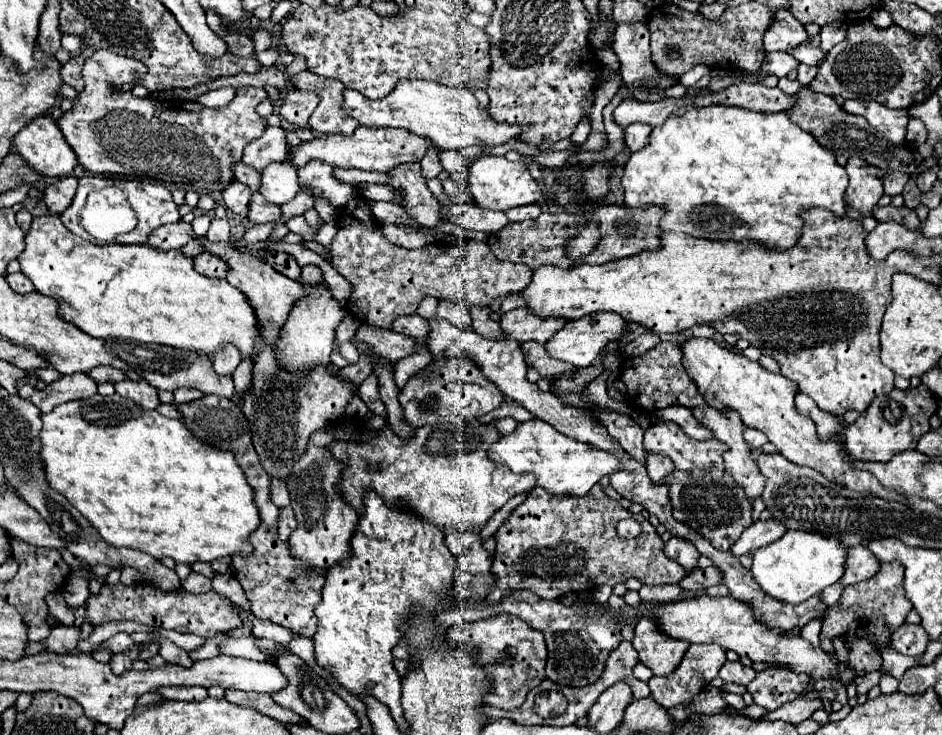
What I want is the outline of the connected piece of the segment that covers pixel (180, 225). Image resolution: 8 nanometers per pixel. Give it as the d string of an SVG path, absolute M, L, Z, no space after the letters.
M178 221L178 223L166 225L166 227L154 229L148 237L148 245L168 251L168 249L180 249L182 245L186 245L192 239L194 239L192 227L184 221Z

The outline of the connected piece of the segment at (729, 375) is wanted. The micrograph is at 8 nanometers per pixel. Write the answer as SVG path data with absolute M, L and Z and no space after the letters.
M690 337L680 345L680 351L682 351L682 365L688 377L700 389L706 403L716 409L738 411L742 423L746 427L762 431L788 461L812 467L820 471L828 481L836 481L848 489L872 491L878 497L900 501L900 497L896 497L892 489L884 489L880 481L872 477L872 473L852 469L838 453L838 445L834 441L828 441L824 443L824 447L820 447L820 441L816 437L816 423L808 415L800 415L794 409L796 385L788 377L782 377L780 373L770 373L758 361L752 363L742 353L730 351L720 343L716 343L714 339Z

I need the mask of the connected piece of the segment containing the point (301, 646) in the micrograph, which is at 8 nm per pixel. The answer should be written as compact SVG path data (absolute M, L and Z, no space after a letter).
M294 633L294 639L290 641L288 647L290 647L292 651L296 651L300 657L304 657L306 663L308 663L310 657L314 657L314 651L312 651L312 639L306 639L306 637L298 635L298 633Z

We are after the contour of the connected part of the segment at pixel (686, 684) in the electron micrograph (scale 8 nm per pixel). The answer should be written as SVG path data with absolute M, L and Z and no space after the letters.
M692 643L684 655L684 661L676 669L676 673L672 673L672 677L652 677L648 681L650 695L654 701L658 701L666 709L680 707L680 705L684 709L690 709L694 697L718 675L720 667L724 663L726 663L726 651L720 645L696 645L696 643Z

